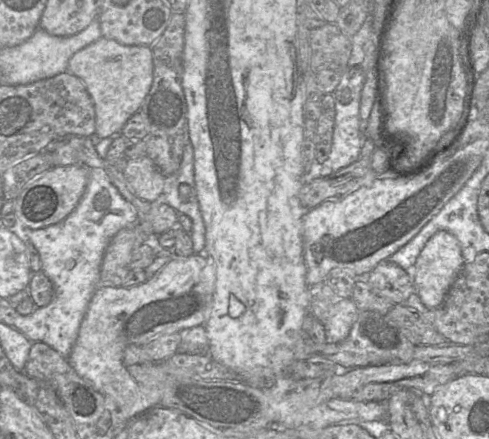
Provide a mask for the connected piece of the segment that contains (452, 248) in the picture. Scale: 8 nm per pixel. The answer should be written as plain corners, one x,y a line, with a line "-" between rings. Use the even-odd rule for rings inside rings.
445,230
437,231
424,245
414,264
414,286
422,303
440,308
453,281
464,265
461,246
456,237

